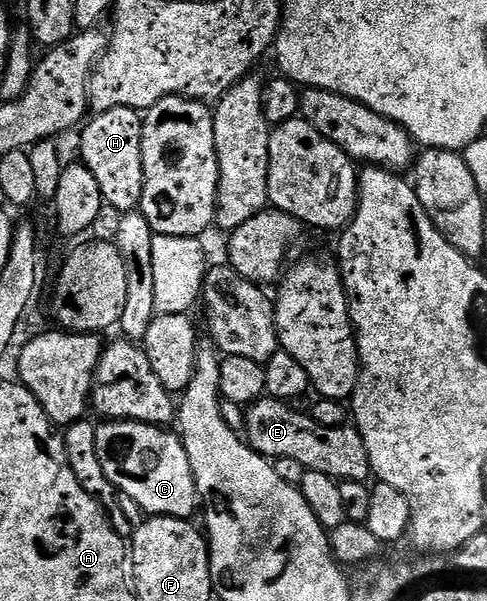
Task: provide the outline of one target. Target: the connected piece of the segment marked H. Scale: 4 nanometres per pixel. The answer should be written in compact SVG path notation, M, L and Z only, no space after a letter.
M110 108L95 115L91 120L92 123L89 121L80 130L82 144L79 161L86 168L90 168L90 172L94 172L94 180L98 180L98 188L109 207L113 206L114 209L120 210L119 212L135 211L142 200L144 187L142 164L144 120L141 111Z

